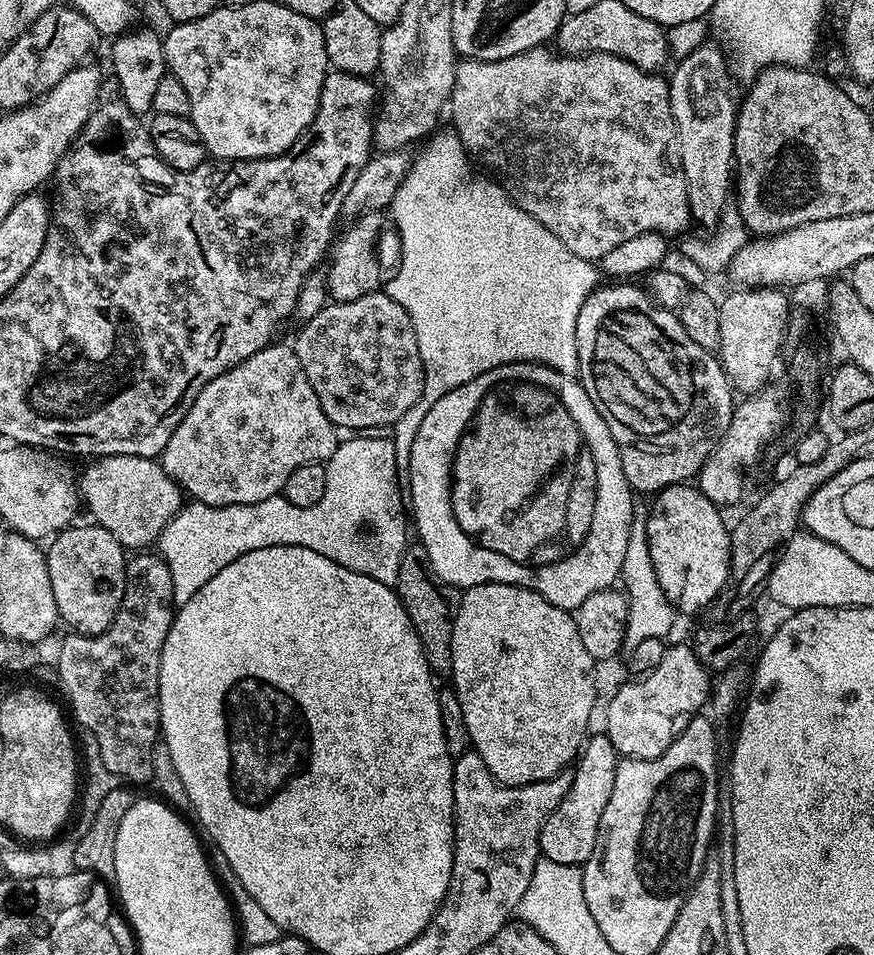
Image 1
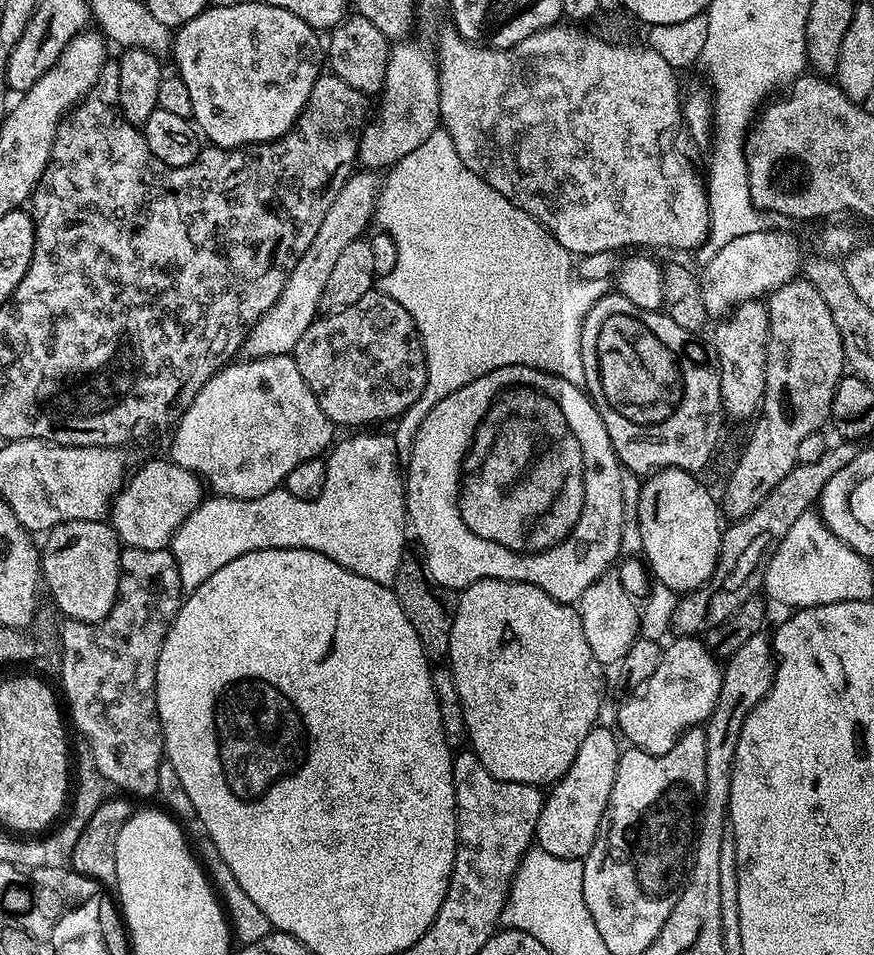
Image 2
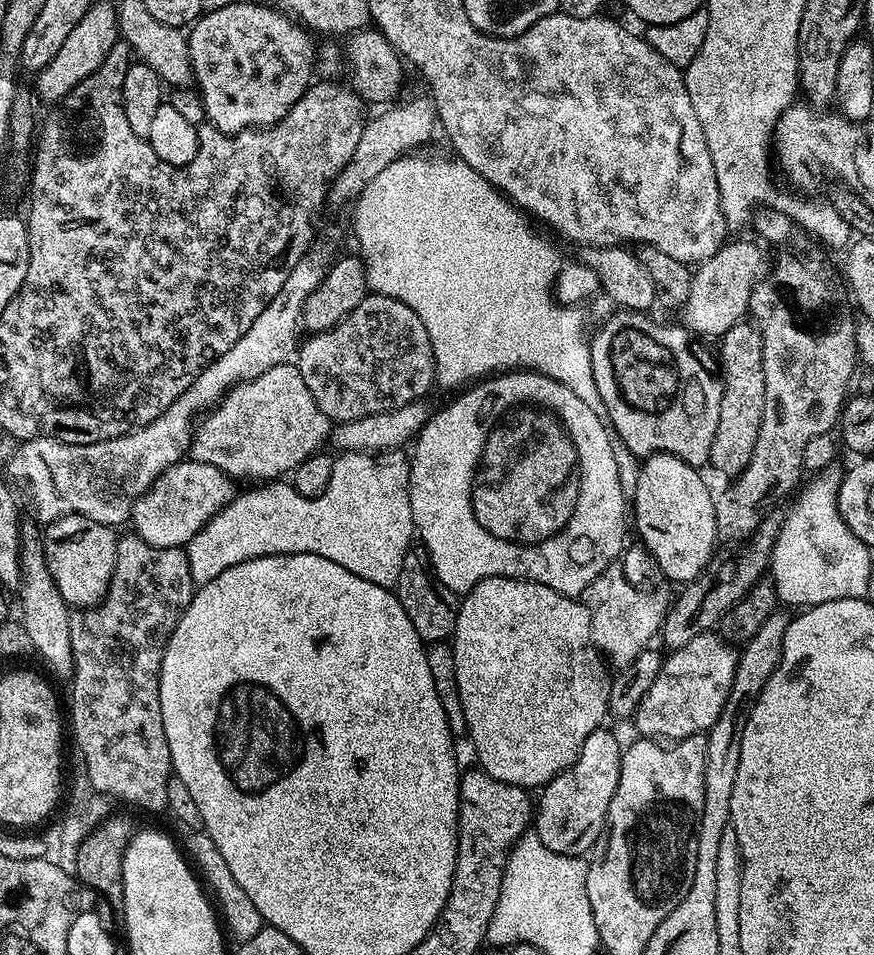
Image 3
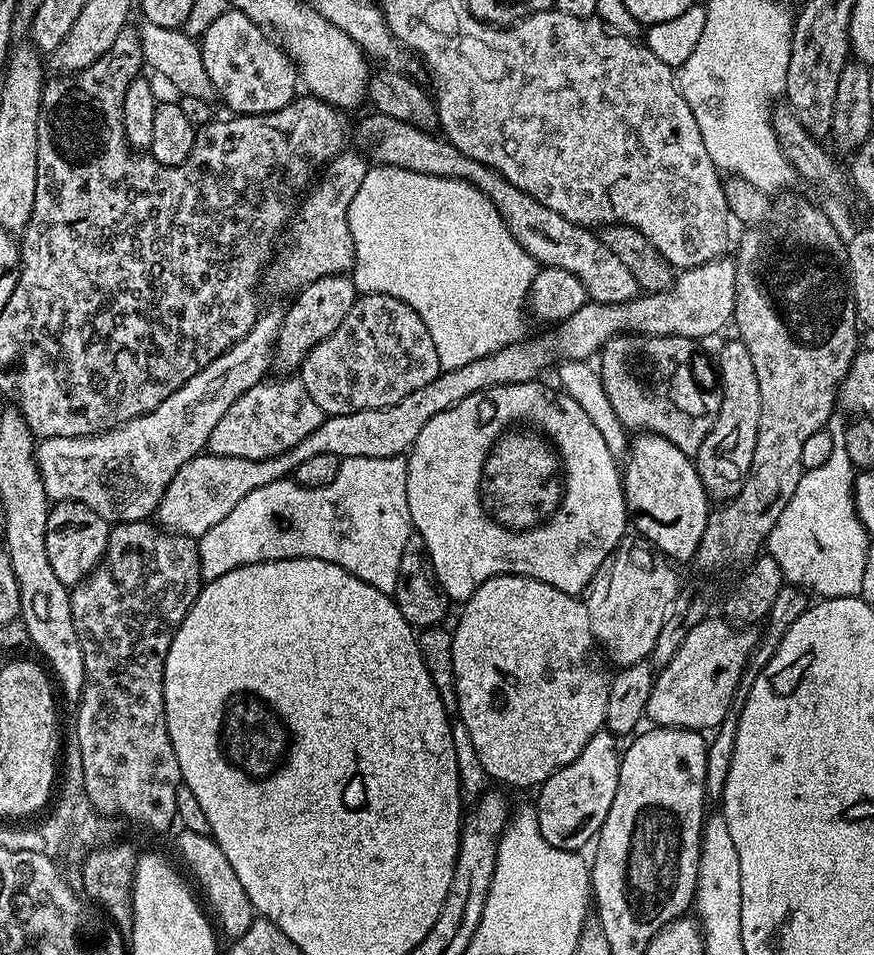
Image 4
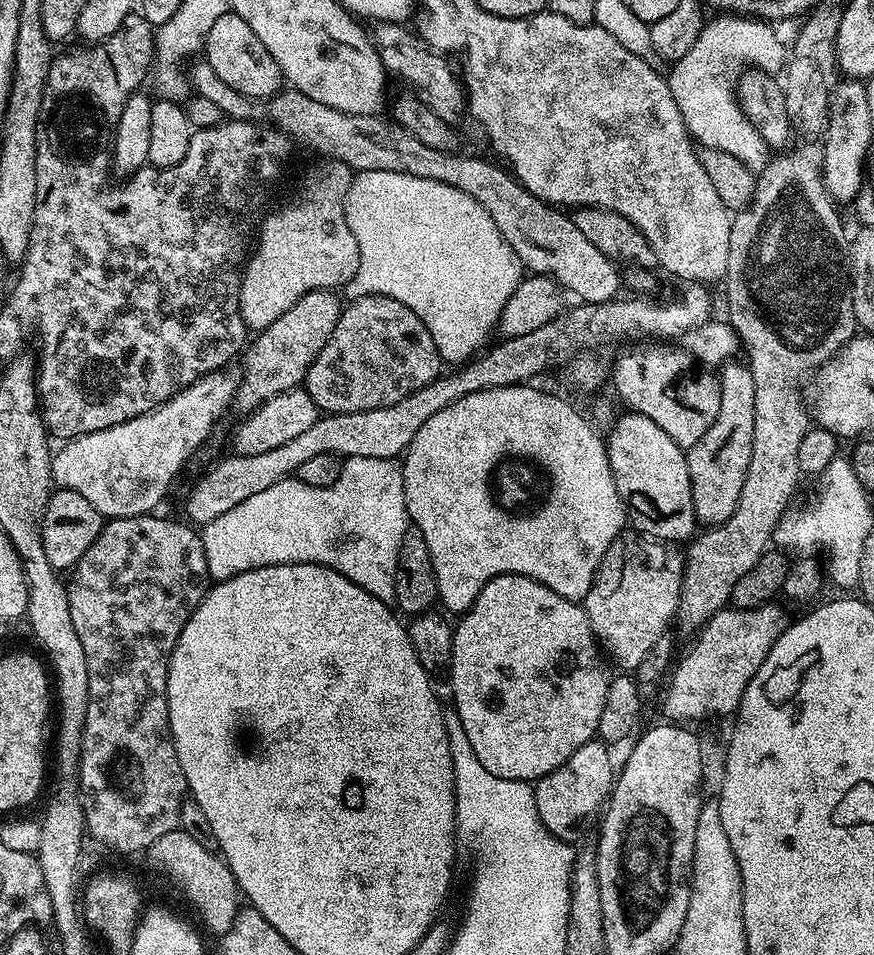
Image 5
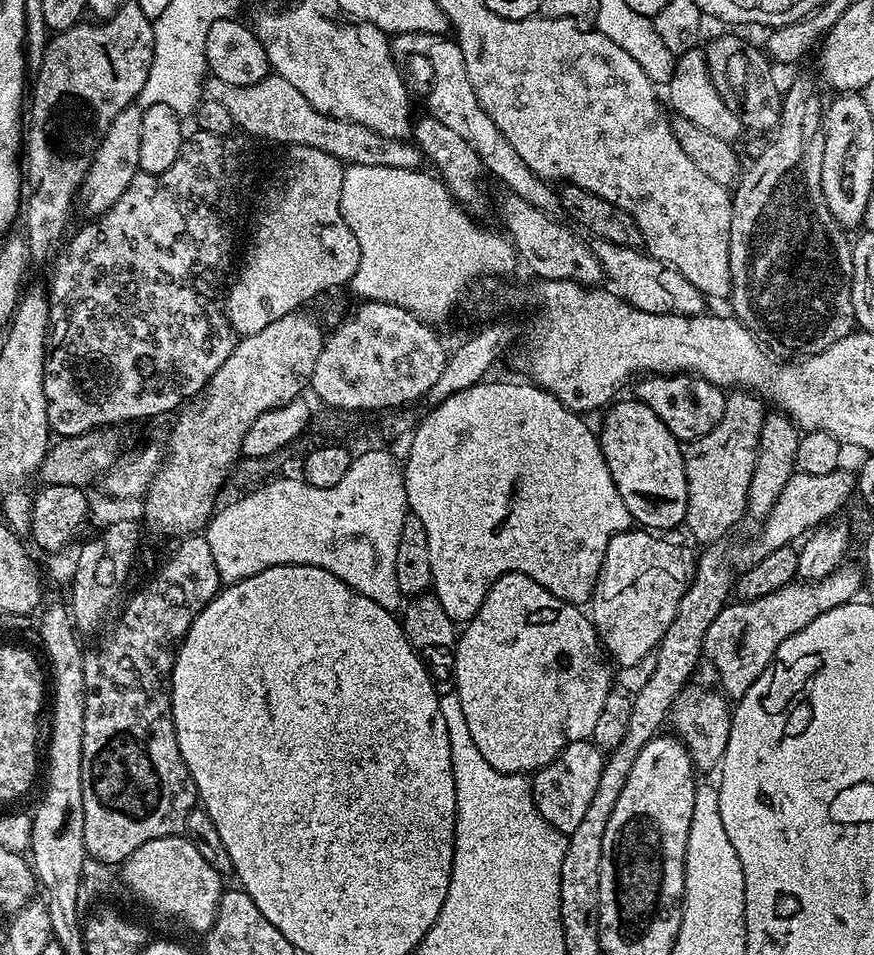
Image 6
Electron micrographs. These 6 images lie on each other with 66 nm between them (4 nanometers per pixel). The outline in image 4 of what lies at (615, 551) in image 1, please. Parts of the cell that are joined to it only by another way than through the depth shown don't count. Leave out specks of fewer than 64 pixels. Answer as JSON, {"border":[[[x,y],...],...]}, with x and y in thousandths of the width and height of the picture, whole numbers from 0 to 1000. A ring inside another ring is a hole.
{"border":[[[608,398],[547,408],[547,413],[529,417],[529,421],[515,425],[515,429],[497,434],[497,438],[483,446],[478,459],[465,474],[465,526],[469,530],[471,551],[487,568],[494,596],[497,601],[501,601],[501,609],[514,629],[535,628],[551,609],[566,603],[605,603],[634,614],[634,618],[662,625],[680,605],[684,593],[689,593],[697,580],[711,573],[714,556],[720,556],[721,537],[714,525],[711,487],[698,475],[680,442],[675,442],[675,434],[670,434],[657,417],[633,406],[626,406],[618,398]],[[581,440],[613,440],[613,444],[620,445],[621,454],[632,462],[643,487],[645,519],[641,523],[641,531],[628,545],[613,553],[603,553],[601,557],[588,557],[564,545],[549,532],[545,512],[554,469],[563,465],[563,457],[569,457],[573,446],[580,446]]]}

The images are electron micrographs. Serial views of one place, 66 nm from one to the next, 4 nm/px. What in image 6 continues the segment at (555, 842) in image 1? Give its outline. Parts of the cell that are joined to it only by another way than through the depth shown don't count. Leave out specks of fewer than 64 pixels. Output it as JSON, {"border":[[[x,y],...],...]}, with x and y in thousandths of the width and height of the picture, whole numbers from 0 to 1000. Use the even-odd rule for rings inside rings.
{"border":[[[676,774],[652,777],[622,804],[617,804],[608,814],[609,835],[616,844],[616,852],[629,861],[638,870],[653,873],[661,869],[666,855],[680,836],[680,827],[684,827],[684,815],[689,815],[691,805],[692,788],[688,787]]]}

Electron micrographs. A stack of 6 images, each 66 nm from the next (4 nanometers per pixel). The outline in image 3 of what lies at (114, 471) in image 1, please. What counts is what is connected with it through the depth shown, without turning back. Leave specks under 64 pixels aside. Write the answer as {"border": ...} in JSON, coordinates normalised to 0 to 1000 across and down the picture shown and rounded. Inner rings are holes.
{"border":[[[219,480],[205,482],[191,490],[184,498],[156,524],[149,541],[150,556],[161,561],[172,572],[204,574],[213,572],[247,539],[271,518],[272,511],[265,499],[249,488],[227,484]],[[270,510],[270,511],[269,511]]]}

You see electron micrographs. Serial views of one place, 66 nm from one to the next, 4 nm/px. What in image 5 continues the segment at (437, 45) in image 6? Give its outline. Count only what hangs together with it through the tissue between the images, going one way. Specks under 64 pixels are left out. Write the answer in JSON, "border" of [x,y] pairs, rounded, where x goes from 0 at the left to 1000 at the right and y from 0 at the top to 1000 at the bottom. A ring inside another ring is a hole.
{"border":[[[431,24],[424,30],[423,37],[430,47],[432,57],[439,66],[441,76],[467,80],[477,88],[485,92],[483,104],[485,108],[501,119],[511,130],[525,131],[526,120],[530,123],[533,117],[533,93],[527,76],[517,72],[517,67],[511,58],[505,57],[499,51],[493,50],[475,32],[466,34],[461,24]]]}

